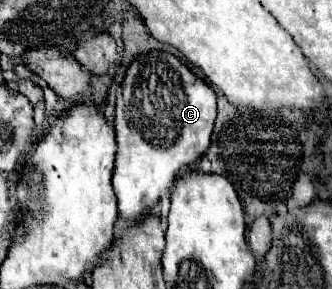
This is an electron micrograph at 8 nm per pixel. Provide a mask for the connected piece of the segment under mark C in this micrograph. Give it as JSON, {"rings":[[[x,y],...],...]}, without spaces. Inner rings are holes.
{"rings":[[[151,50],[137,54],[117,90],[115,132],[117,132],[117,164],[113,172],[113,188],[119,200],[119,216],[139,218],[151,210],[161,192],[167,190],[211,144],[213,122],[217,114],[217,96],[201,78],[197,78],[175,54]]]}

